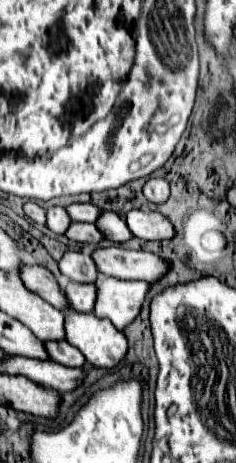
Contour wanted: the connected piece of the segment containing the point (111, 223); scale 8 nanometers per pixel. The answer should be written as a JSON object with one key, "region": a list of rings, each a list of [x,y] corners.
{"region":[[[104,212],[98,220],[96,220],[96,226],[100,228],[100,232],[112,240],[112,242],[128,242],[132,240],[134,236],[130,234],[130,228],[126,226],[126,220],[122,216],[118,216],[116,212]]]}

